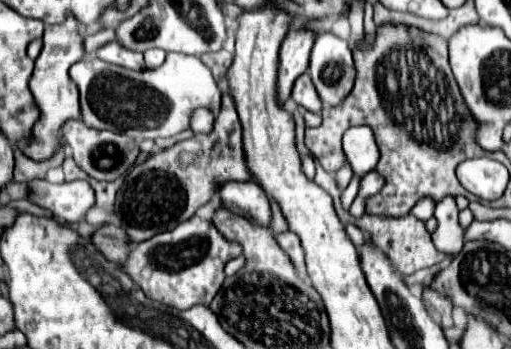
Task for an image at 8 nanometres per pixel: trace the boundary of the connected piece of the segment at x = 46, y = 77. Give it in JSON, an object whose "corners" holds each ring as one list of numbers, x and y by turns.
{"corners":[[68,17,62,25,46,27,42,39,44,47,36,59,36,67,30,79,30,91,34,95,34,103,40,111,40,117,32,127,32,141,20,141,20,151,26,157,32,157,32,161,48,161,62,147,62,125,70,119,82,117,78,87,68,75,68,69,84,55,82,37,78,33,78,21]]}

